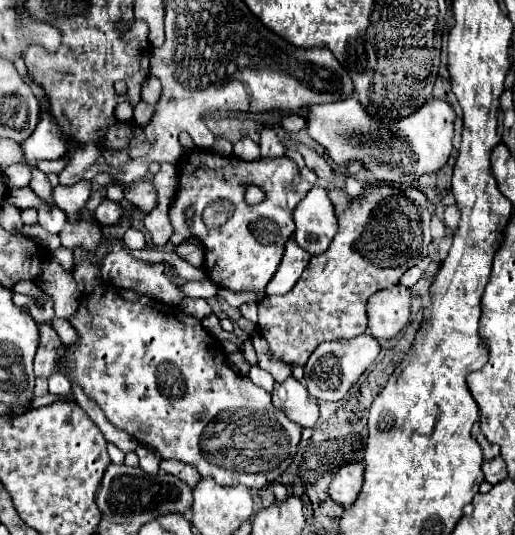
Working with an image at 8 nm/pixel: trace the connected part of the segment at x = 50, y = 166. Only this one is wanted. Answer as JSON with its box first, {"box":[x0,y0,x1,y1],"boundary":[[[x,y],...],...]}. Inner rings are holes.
{"box":[37,155,68,174],"boundary":[[[64,155],[63,158],[55,161],[39,161],[39,166],[37,168],[41,168],[45,174],[51,174],[51,172],[55,172],[55,174],[59,174],[68,162],[68,156]]]}

